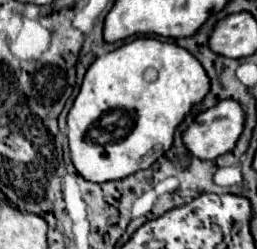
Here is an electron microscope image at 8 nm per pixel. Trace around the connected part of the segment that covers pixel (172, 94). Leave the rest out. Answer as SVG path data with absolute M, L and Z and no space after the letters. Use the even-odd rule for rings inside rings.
M136 38L104 56L100 56L86 72L84 76L84 82L80 86L80 94L76 96L74 100L74 106L68 114L68 142L70 142L70 156L72 156L72 162L76 166L76 170L90 182L108 182L108 180L120 180L120 178L126 178L138 170L144 170L144 168L150 168L160 156L164 156L170 146L174 144L174 132L176 128L180 126L180 122L190 114L190 110L202 102L202 98L206 98L206 94L210 92L210 78L206 78L206 70L202 70L202 64L184 48L176 46L176 44L170 44L170 42L160 42L156 38ZM148 68L154 68L158 72L158 78L156 80L146 80L144 78L144 72Z

